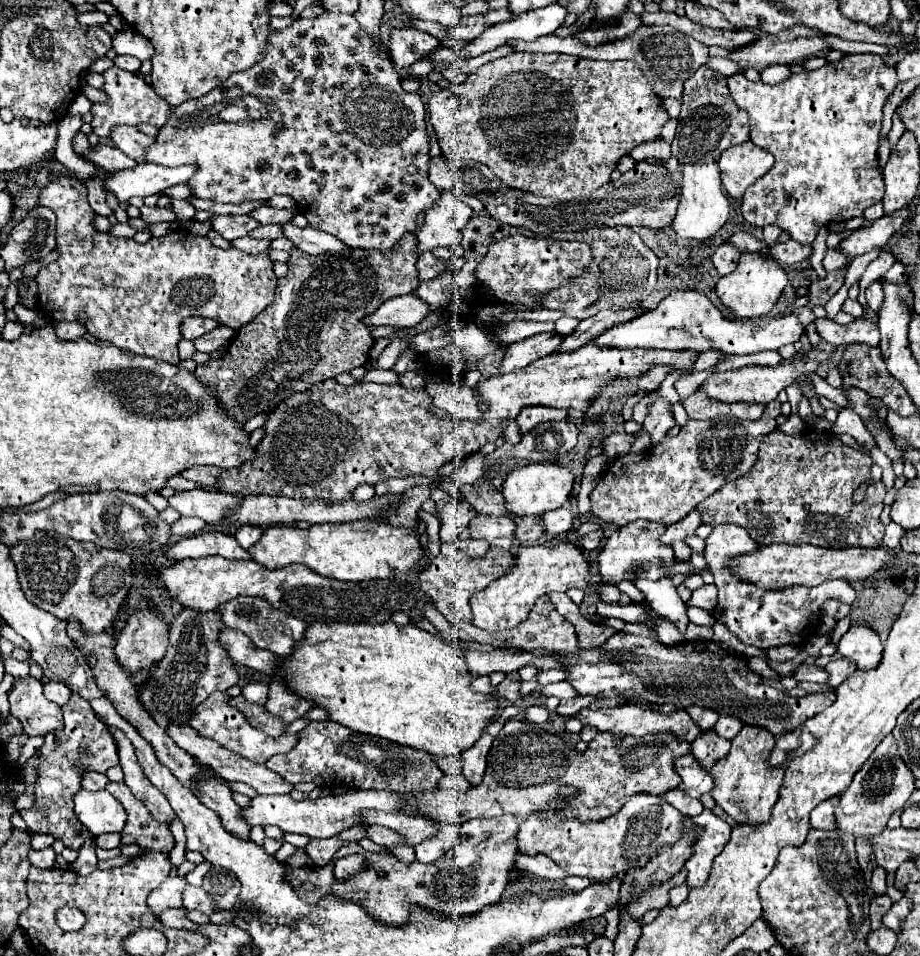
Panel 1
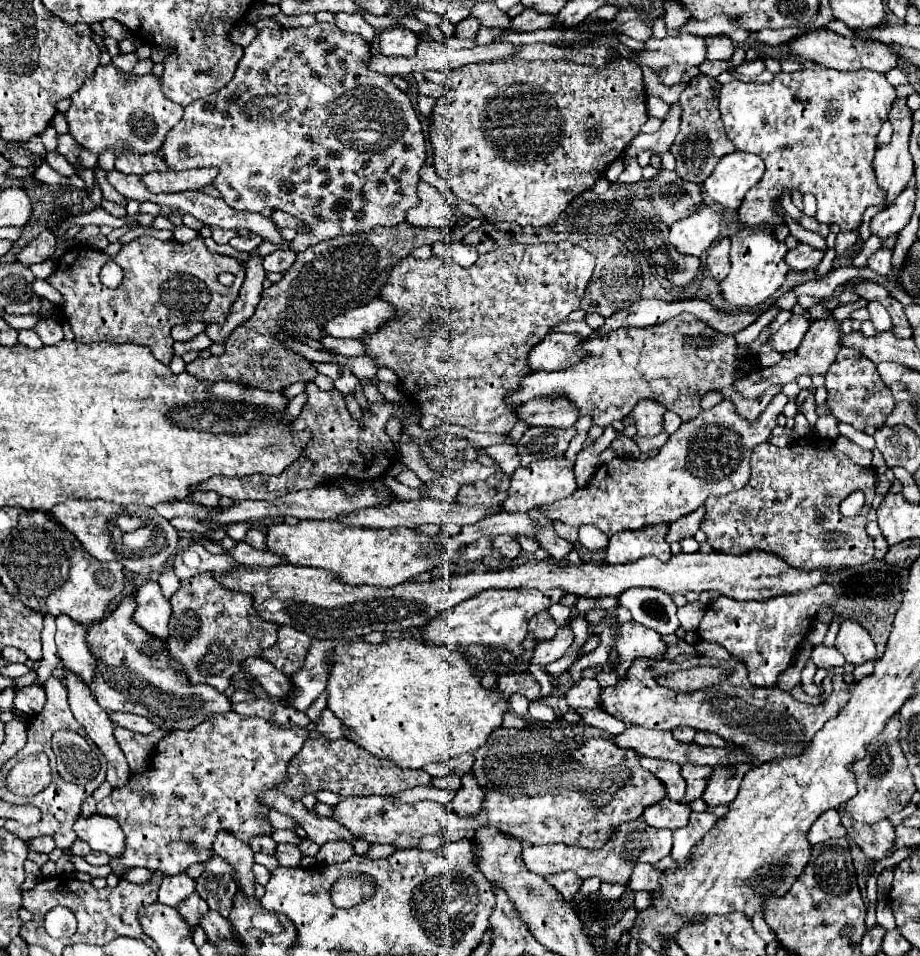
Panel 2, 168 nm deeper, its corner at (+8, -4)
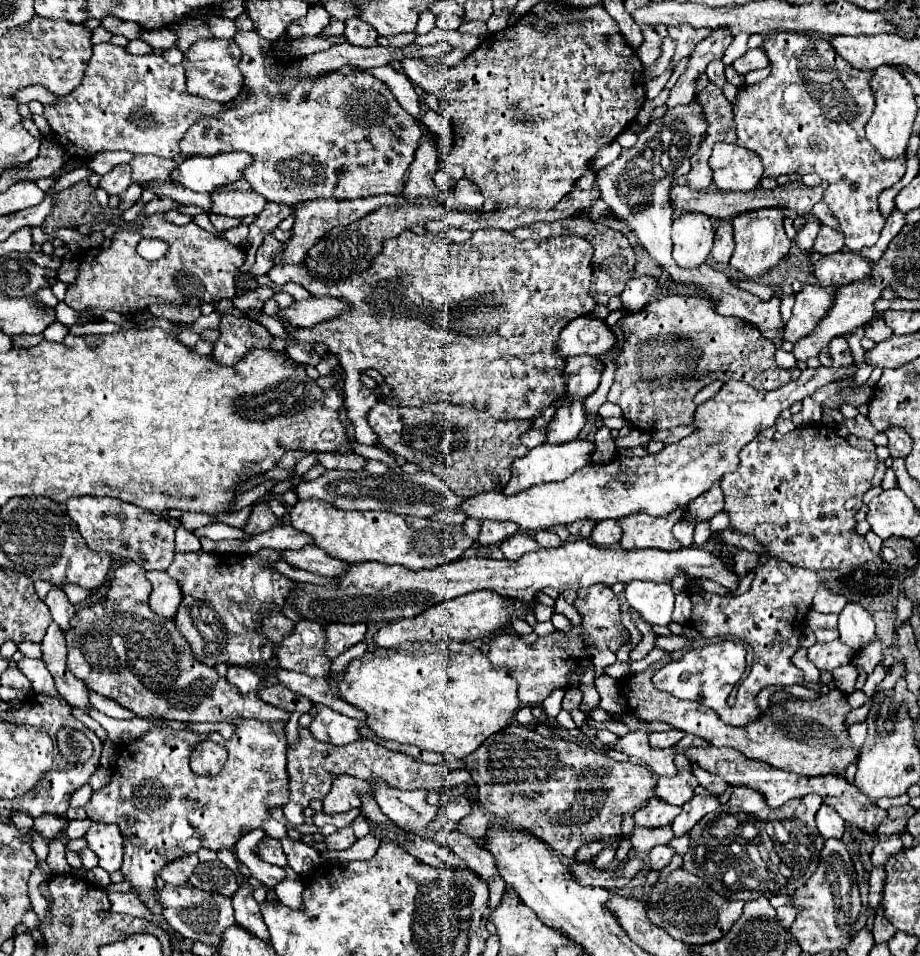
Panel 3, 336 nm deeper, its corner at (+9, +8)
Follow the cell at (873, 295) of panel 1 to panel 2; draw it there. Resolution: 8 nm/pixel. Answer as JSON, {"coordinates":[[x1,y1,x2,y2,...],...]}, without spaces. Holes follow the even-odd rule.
{"coordinates":[[867,302,867,310,869,310,871,322,873,322,873,326,875,326,877,332,885,332,885,330,893,328,889,312,879,302]]}

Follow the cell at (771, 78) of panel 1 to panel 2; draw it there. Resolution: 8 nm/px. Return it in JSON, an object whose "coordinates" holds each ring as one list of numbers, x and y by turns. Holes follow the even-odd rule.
{"coordinates":[[751,60,751,62,743,62,741,66,737,66,737,68,735,68,735,72,737,72,737,74,747,76,747,78,755,78,755,76,759,76,763,70,765,70,763,60]]}

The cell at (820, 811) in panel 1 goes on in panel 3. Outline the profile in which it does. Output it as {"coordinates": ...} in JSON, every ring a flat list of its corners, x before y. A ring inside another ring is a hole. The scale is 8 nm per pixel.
{"coordinates":[[822,804,818,814,816,814,816,824,818,830,822,834,822,838,842,838,844,834,844,822,842,818,838,818,838,814,834,810,830,810,830,806]]}

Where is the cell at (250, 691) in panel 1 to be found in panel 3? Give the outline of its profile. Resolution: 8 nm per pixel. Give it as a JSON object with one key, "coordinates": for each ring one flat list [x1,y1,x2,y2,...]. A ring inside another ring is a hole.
{"coordinates":[[228,666,226,680,230,684,234,684,242,694,248,694,248,692,256,690,258,682,260,682,258,674,252,672,252,670,248,670,248,668,244,668,244,666]]}

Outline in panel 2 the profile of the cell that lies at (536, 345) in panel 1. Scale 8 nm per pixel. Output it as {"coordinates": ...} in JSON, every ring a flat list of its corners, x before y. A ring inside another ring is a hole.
{"coordinates":[[551,332,531,348,527,366,531,370,563,370,585,356,581,342,583,338,575,334]]}

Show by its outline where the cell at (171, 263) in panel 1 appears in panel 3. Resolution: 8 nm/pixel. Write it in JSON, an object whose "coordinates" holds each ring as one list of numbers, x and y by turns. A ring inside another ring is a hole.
{"coordinates":[[152,214,136,224,132,230,118,230,112,236,108,250,88,250,80,262,80,272,76,282,68,288,64,302,86,312,88,308,94,316,102,318,106,310,116,310,120,314,130,314,134,310,146,308,150,302,162,304,206,304,218,300,232,300,236,296,234,276,246,260,246,252,240,246,232,246,220,236,214,236,194,222,186,226,170,224,164,214],[142,238,160,238,168,242,168,252,158,262,148,262,136,252,136,244]]}

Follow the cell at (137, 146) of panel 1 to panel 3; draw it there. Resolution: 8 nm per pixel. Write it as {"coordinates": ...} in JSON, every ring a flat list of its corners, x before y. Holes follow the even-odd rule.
{"coordinates":[[138,154,132,160,132,182,146,188,148,182,158,180,158,182,170,182,170,174,174,170,174,160,164,160,158,156,144,156]]}

